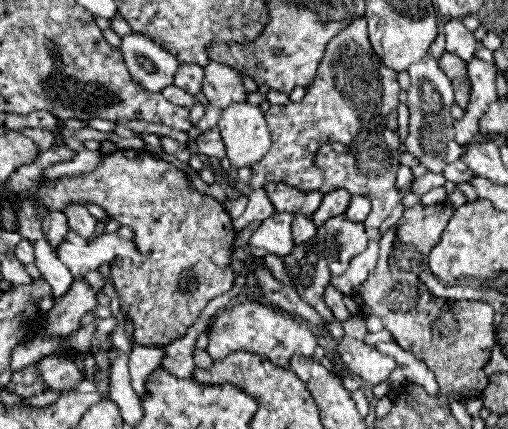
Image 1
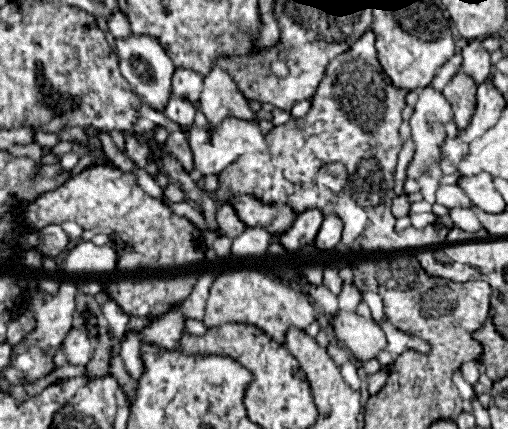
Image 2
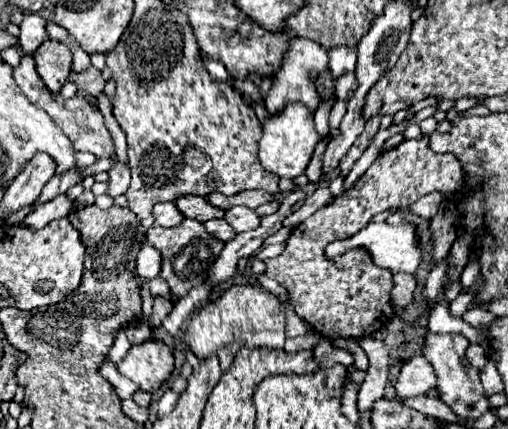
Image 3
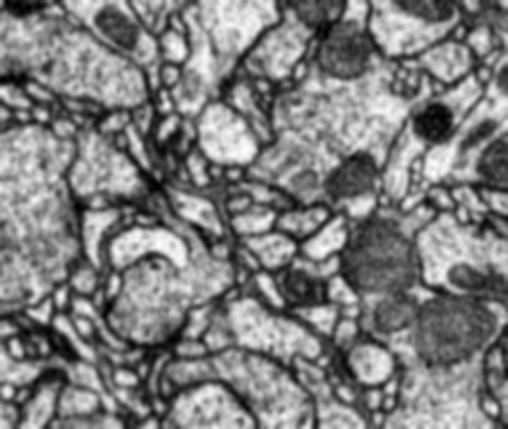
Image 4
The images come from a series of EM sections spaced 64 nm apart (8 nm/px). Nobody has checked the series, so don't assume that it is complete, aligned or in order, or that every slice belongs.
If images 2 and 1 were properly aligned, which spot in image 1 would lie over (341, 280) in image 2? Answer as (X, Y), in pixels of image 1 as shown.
(345, 308)

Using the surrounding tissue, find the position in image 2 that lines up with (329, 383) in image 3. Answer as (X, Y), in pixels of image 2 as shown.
(155, 367)

